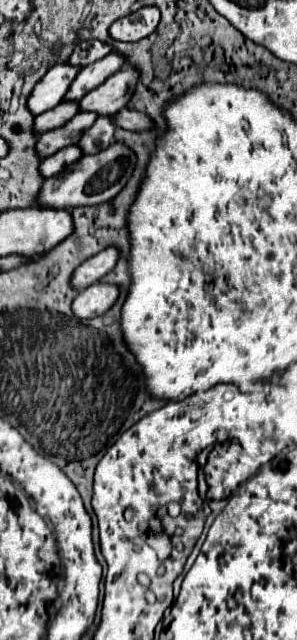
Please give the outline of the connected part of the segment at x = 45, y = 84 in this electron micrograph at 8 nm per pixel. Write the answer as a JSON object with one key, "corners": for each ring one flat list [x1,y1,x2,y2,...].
{"corners":[[56,64,54,68,50,68,28,96,28,112,36,116,44,110,52,110,52,106,58,106,78,72,80,70,76,70,76,66,68,64]]}

